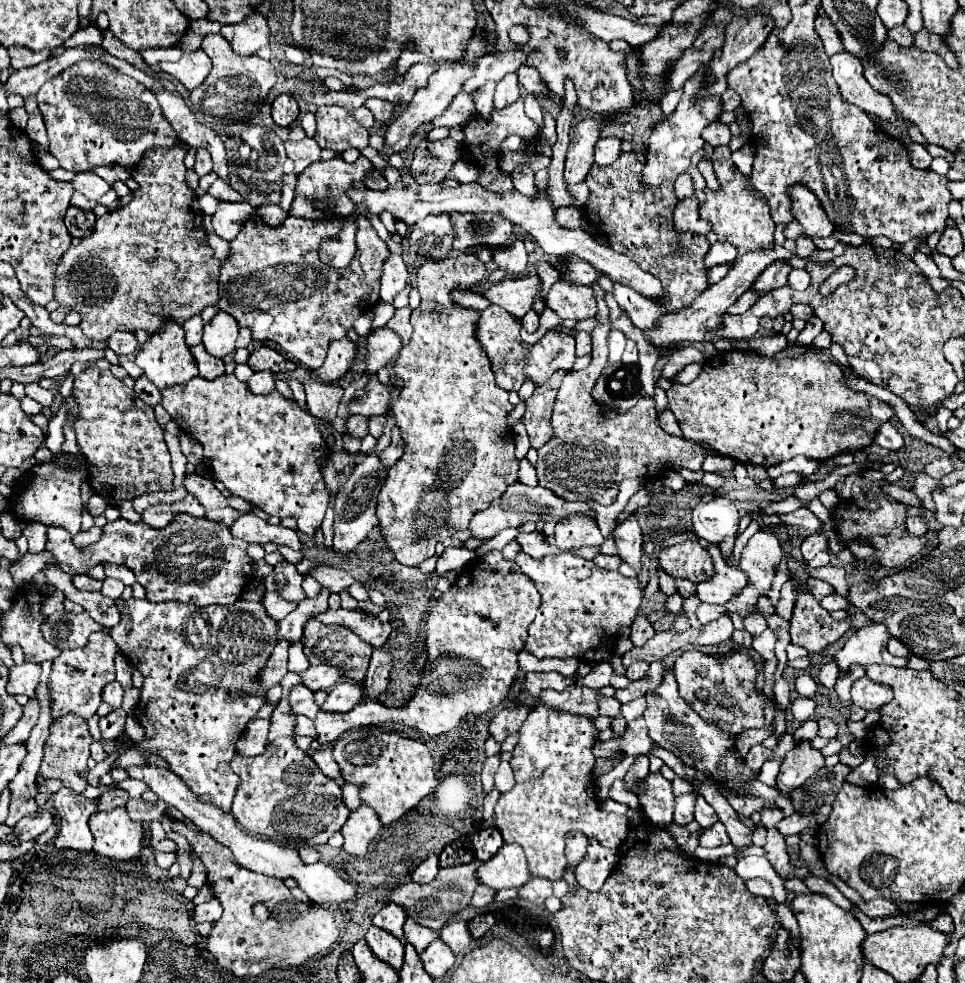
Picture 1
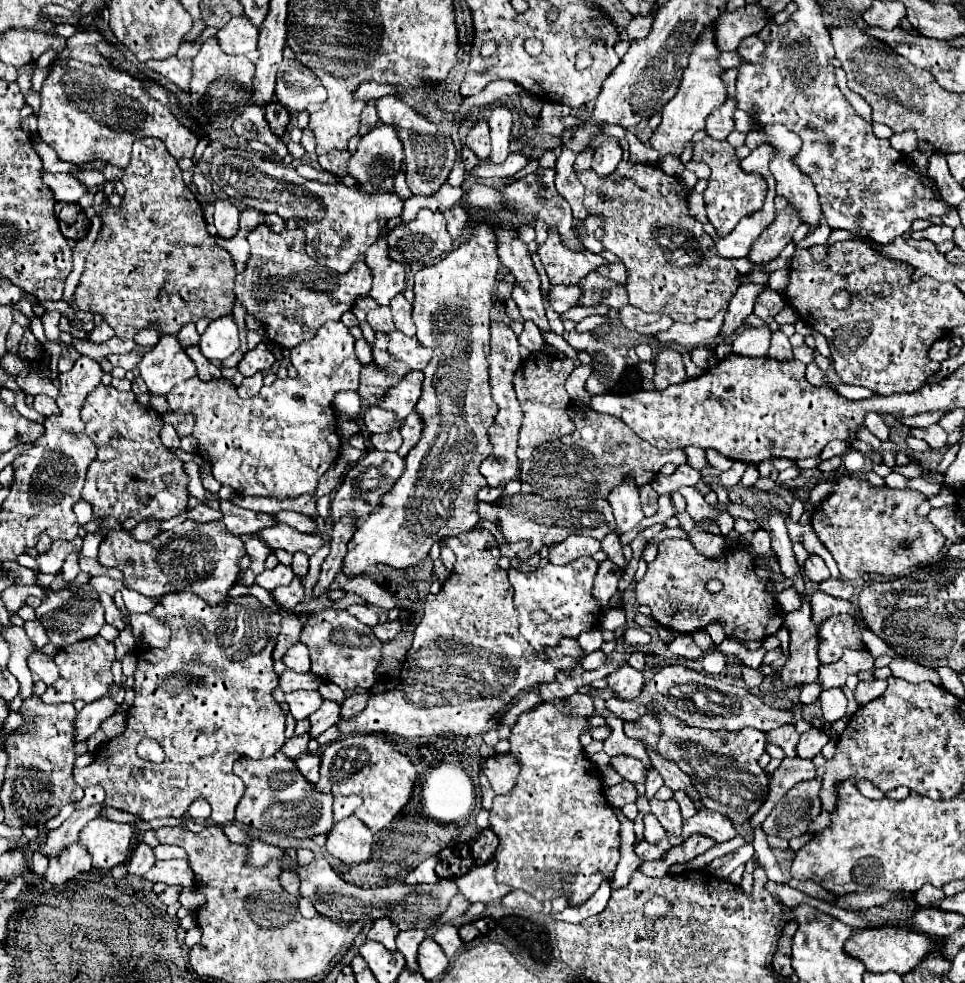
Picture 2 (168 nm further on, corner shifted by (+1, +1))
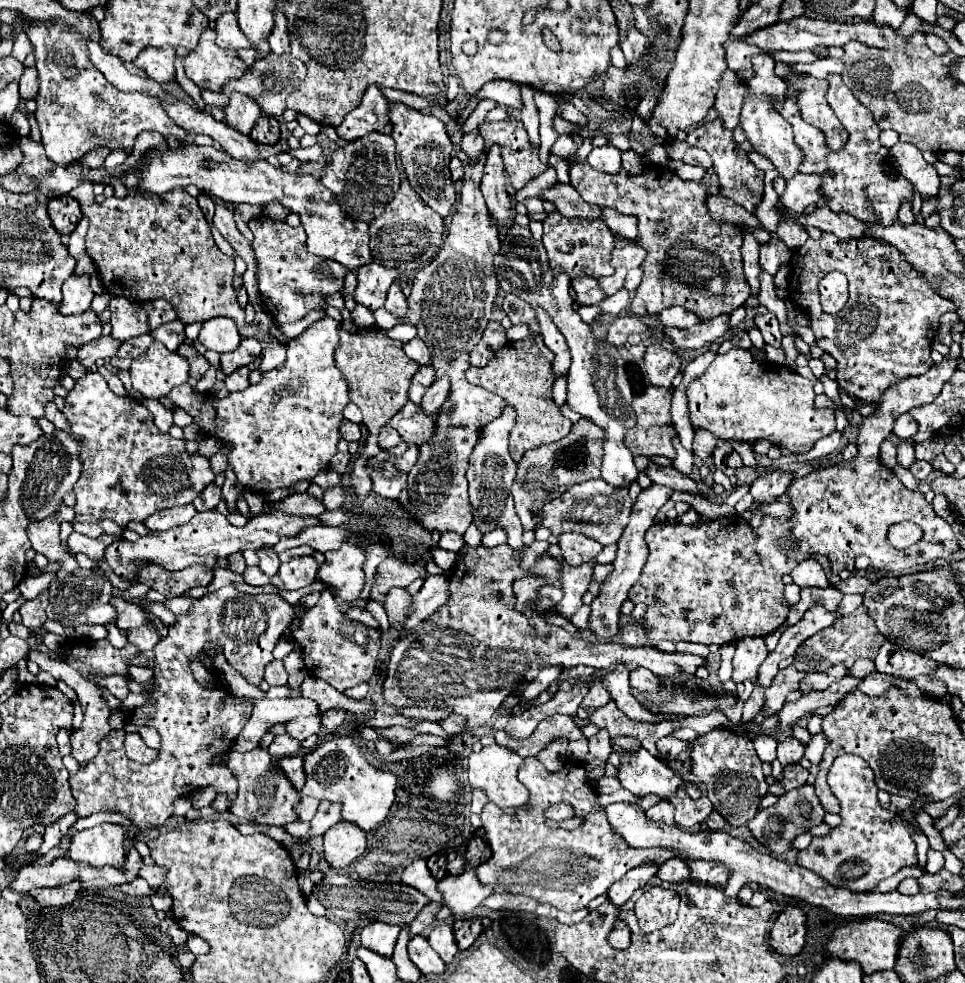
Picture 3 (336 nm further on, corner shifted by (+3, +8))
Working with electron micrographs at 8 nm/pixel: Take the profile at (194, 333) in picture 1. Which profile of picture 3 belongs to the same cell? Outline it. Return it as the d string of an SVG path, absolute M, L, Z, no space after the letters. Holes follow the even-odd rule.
M173 320L173 322L167 322L167 324L159 326L157 330L151 332L151 336L155 340L159 340L161 344L165 344L169 350L177 350L177 346L183 344L185 338L187 338L185 336L185 326L179 320Z

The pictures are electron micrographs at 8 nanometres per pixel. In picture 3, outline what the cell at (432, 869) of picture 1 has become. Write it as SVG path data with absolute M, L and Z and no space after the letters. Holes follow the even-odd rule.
M419 858L419 860L415 860L413 864L409 864L409 866L403 870L401 882L403 882L403 884L409 884L409 886L413 886L413 888L417 888L417 890L421 890L425 896L431 898L431 902L439 902L439 900L441 900L439 890L437 890L437 880L431 876L425 858Z

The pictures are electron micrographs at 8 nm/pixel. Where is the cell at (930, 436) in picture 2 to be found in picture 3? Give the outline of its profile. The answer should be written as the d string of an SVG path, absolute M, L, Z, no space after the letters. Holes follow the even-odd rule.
M911 414L899 416L897 422L895 422L895 426L893 426L893 434L895 434L897 438L901 438L901 440L913 438L913 436L917 434L917 430L919 430L919 426L915 424L915 420L913 420Z

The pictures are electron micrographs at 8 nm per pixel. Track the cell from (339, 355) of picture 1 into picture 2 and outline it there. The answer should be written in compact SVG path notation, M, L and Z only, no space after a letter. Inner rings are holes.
M329 321L323 323L311 339L291 349L290 360L298 373L295 379L277 379L273 385L263 387L253 399L241 399L235 385L231 385L227 379L205 383L197 377L191 377L189 381L173 387L173 391L167 395L167 403L171 405L171 411L195 415L193 437L199 441L197 455L211 463L213 477L221 485L229 485L241 495L261 495L275 499L313 493L317 489L319 477L339 457L341 439L337 435L335 413L331 407L333 399L339 391L357 391L359 387L361 363L355 355L353 341L355 339L351 337L349 329L341 321Z

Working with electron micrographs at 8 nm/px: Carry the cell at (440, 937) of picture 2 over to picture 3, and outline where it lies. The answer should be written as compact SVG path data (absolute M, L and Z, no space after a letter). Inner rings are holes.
M441 922L437 924L431 934L429 934L429 944L433 946L433 950L443 958L445 964L453 962L457 952L459 952L459 946L455 944L455 938L453 938L453 928L451 924L447 922Z

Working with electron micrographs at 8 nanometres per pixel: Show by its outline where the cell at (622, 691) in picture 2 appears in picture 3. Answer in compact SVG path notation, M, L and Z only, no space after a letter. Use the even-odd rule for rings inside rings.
M591 676L589 678L591 686L589 686L589 694L583 700L583 708L601 708L611 700L609 690L603 686L603 676Z

